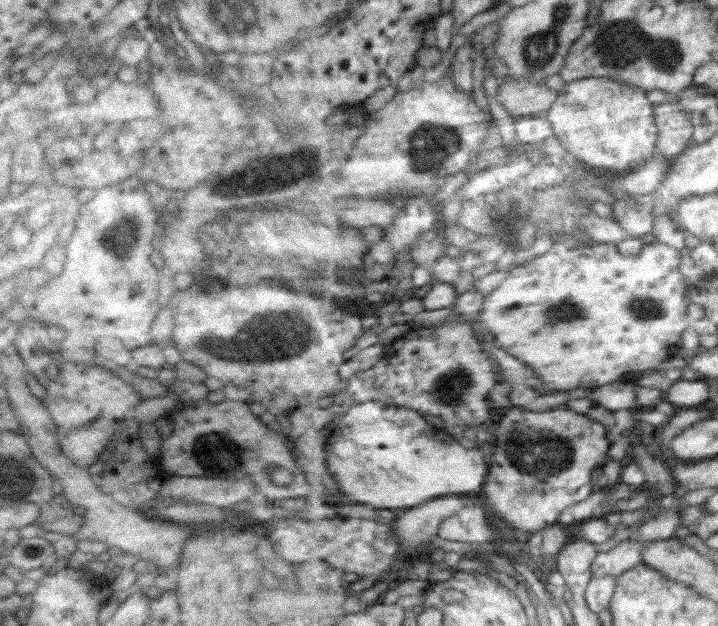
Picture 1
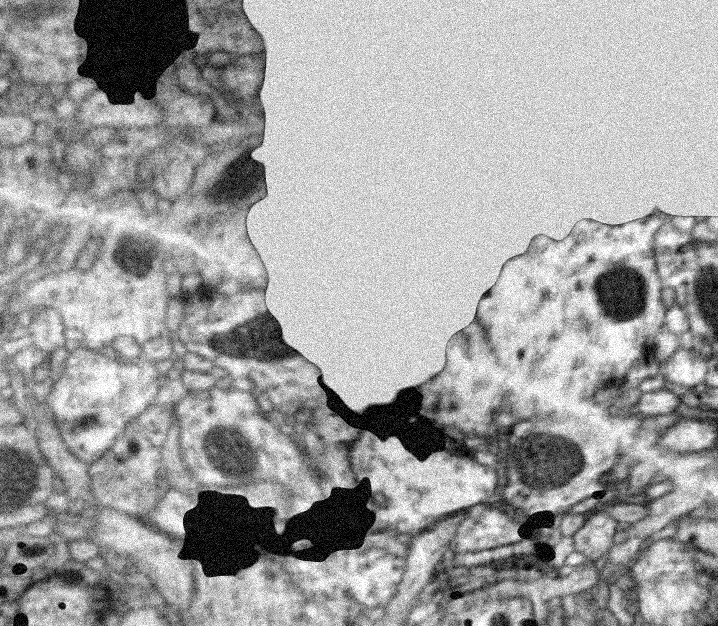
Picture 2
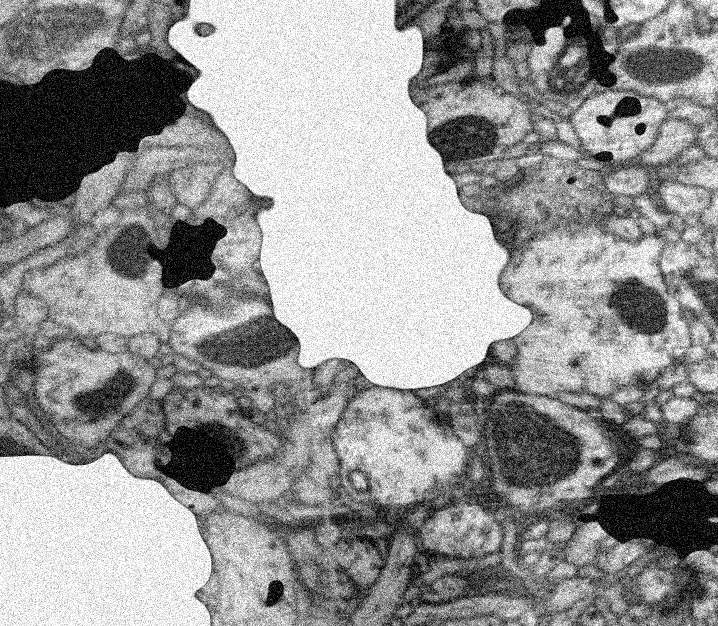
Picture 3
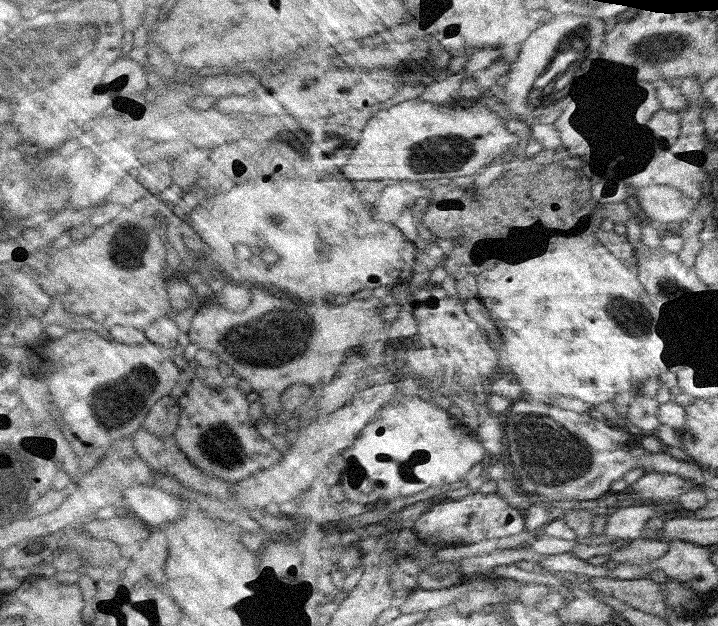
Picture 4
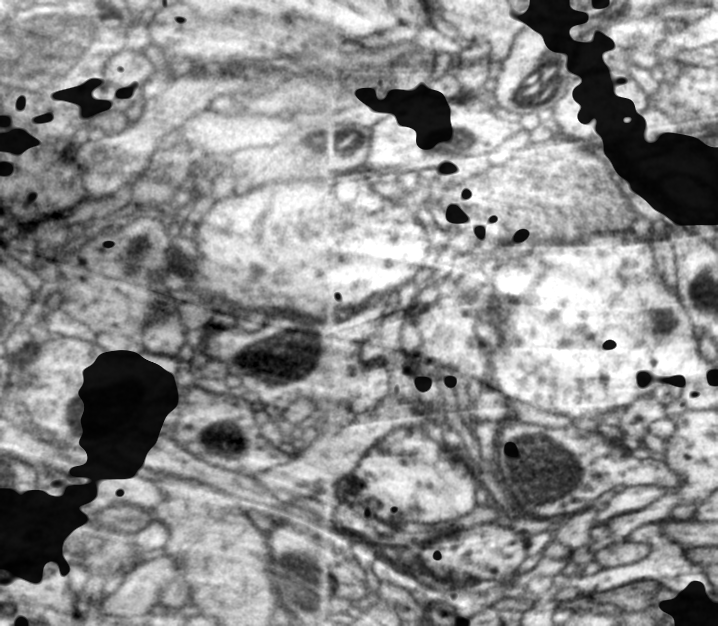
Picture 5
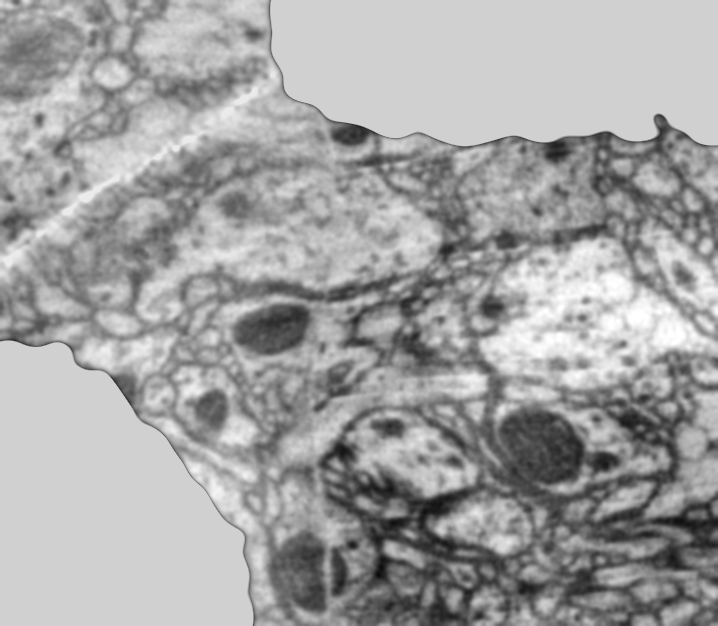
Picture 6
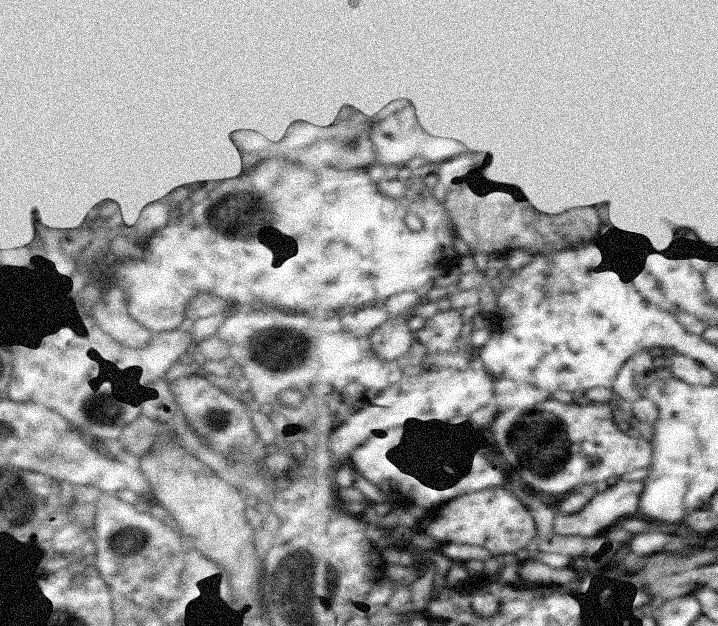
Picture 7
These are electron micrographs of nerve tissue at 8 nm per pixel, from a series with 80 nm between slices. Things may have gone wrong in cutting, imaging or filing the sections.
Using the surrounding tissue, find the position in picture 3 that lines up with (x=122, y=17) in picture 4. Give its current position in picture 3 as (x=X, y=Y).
(x=126, y=7)

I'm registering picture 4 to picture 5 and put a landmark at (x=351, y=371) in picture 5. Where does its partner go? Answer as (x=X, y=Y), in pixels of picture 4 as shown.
(x=347, y=355)

